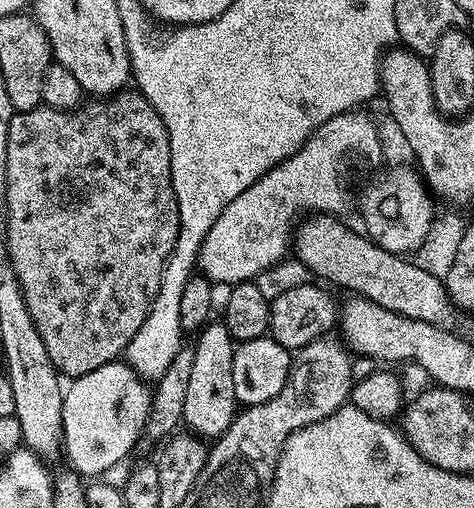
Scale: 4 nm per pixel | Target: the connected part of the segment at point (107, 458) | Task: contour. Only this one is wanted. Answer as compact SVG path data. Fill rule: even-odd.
M116 362L97 366L97 370L89 370L89 374L74 377L66 385L63 394L63 451L62 455L72 469L83 478L99 478L102 472L119 464L135 448L139 435L144 435L147 419L151 413L152 389L148 381L138 376L130 363Z

